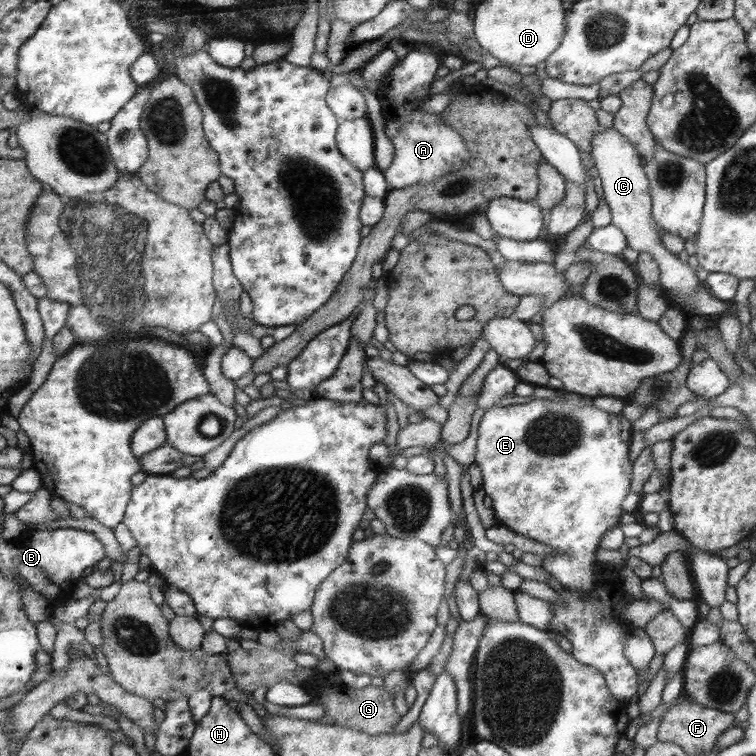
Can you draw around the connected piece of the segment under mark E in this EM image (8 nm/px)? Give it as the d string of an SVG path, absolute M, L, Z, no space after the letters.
M558 391L560 395L552 398L533 399L523 404L513 404L507 407L493 405L491 408L483 411L480 421L478 422L478 435L476 438L476 447L474 450L474 462L478 465L481 473L482 492L491 498L490 508L493 511L494 519L497 525L516 532L525 538L535 540L539 544L548 546L554 550L552 557L543 558L543 571L547 571L555 581L573 592L585 592L591 590L594 575L591 568L596 563L595 551L600 544L600 538L604 536L607 530L611 529L613 524L619 522L621 518L621 502L625 494L630 492L631 482L631 460L629 460L629 442L631 442L631 426L629 421L619 413L609 413L601 410L593 404L585 404L579 400L579 396L573 393Z

